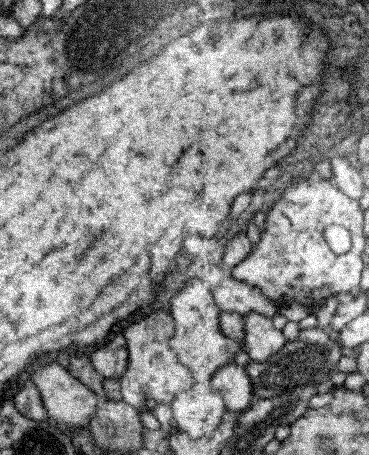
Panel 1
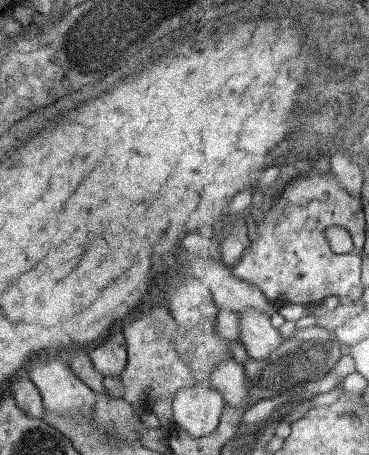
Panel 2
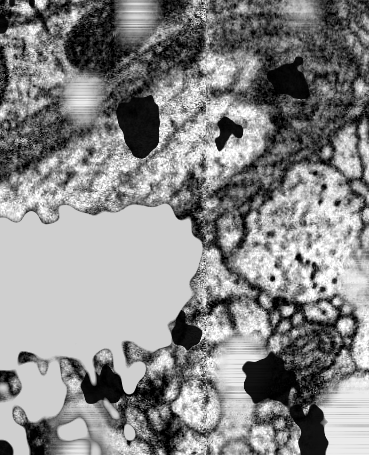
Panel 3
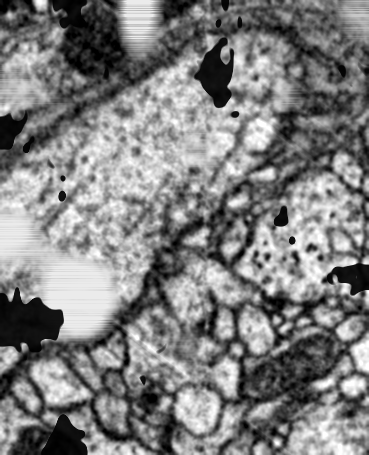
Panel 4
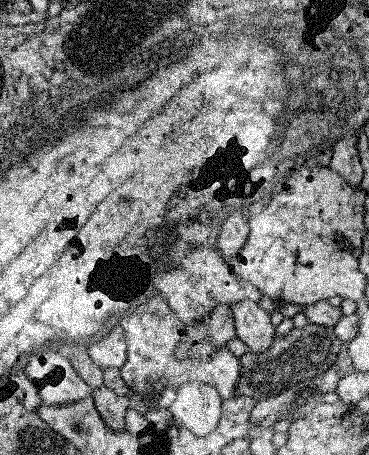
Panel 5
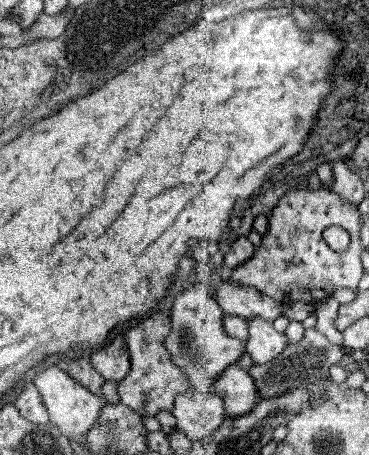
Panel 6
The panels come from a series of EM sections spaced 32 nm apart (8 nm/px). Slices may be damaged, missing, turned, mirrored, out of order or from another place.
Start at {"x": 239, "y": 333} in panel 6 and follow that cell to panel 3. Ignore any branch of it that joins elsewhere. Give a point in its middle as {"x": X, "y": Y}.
{"x": 215, "y": 327}

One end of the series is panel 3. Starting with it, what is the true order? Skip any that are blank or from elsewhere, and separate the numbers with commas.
3, 5, 4, 2, 1, 6

